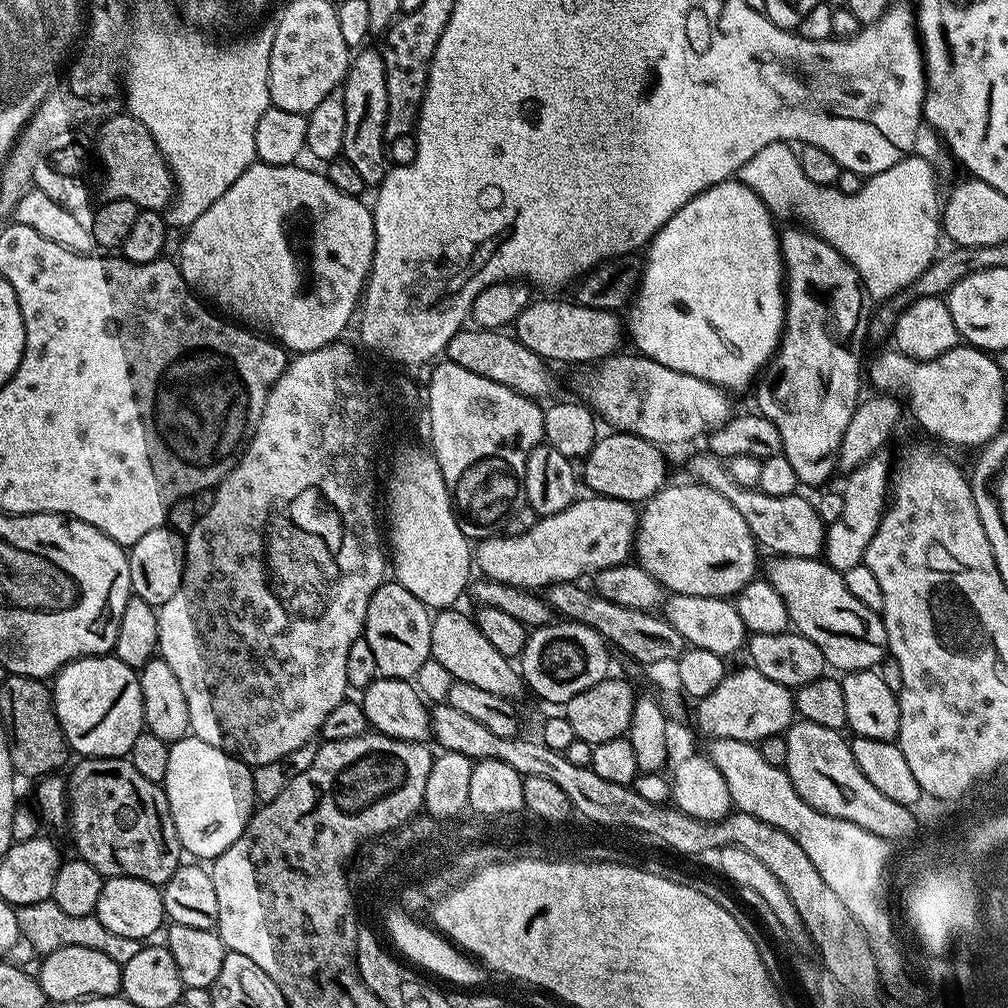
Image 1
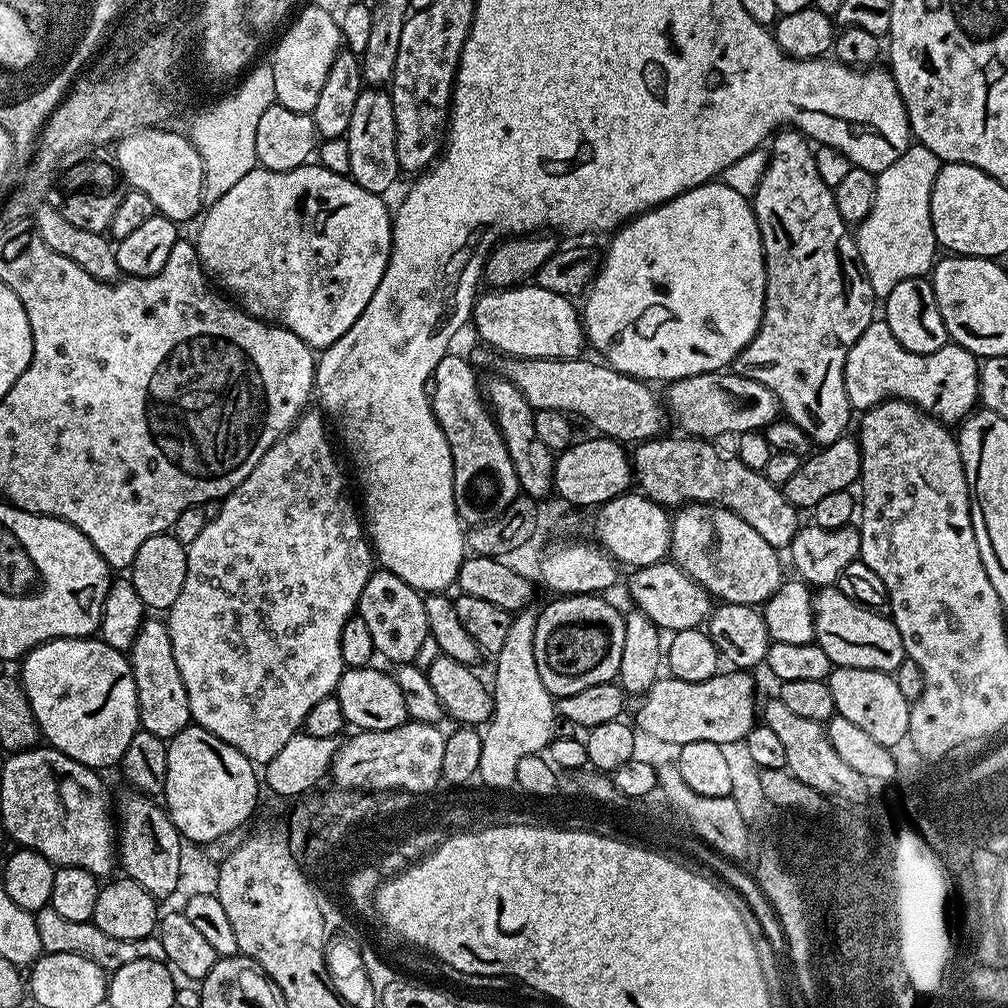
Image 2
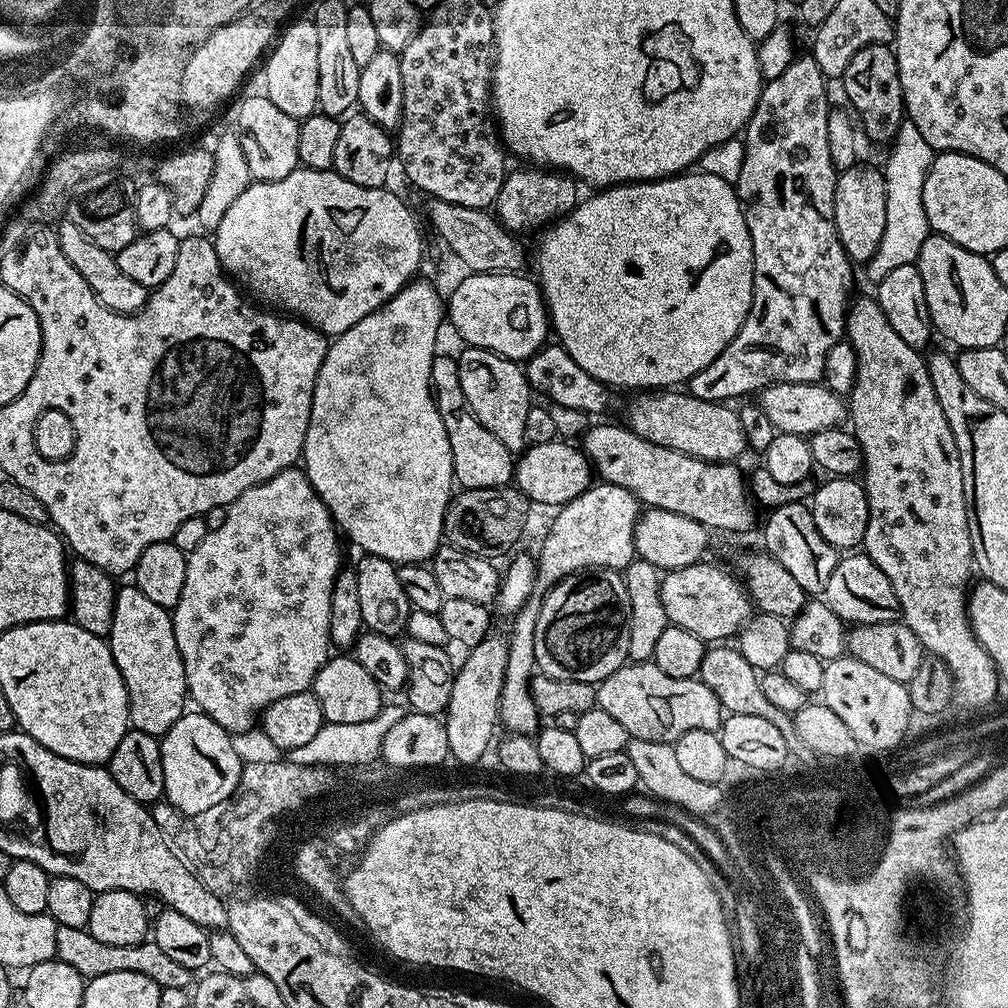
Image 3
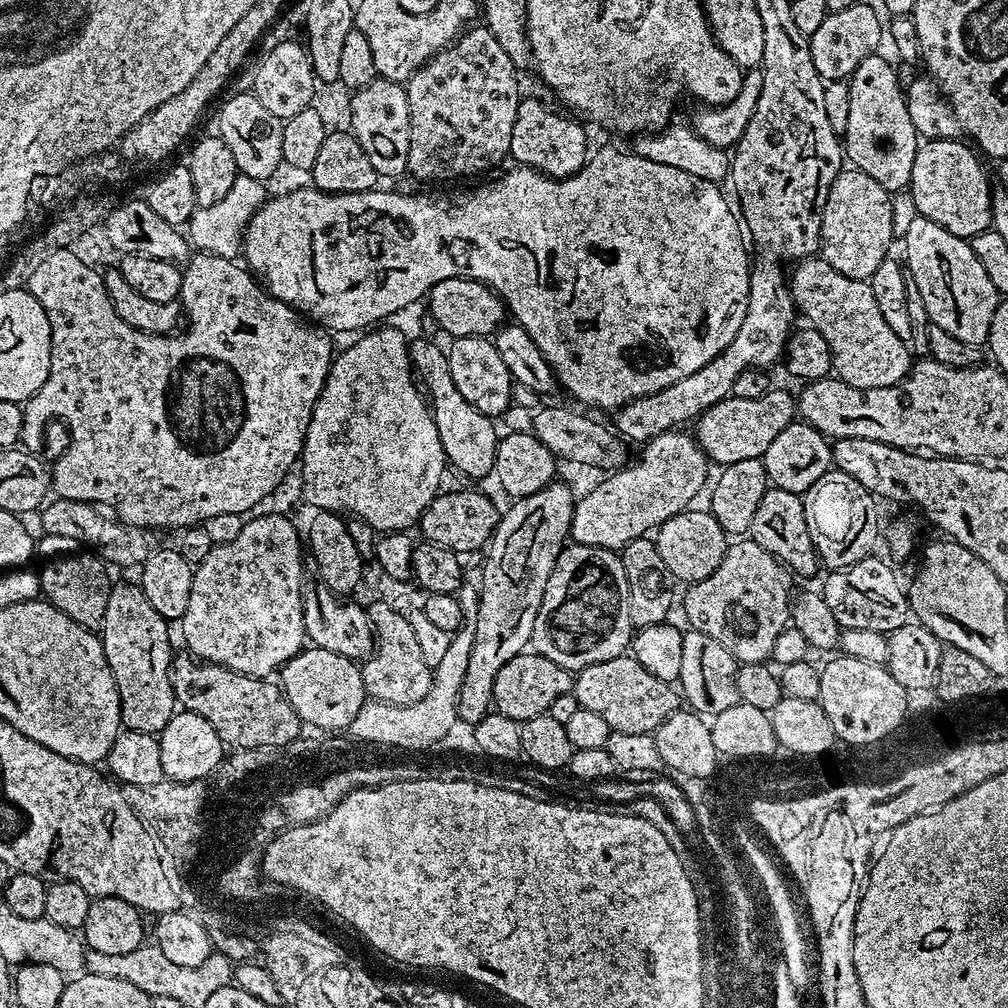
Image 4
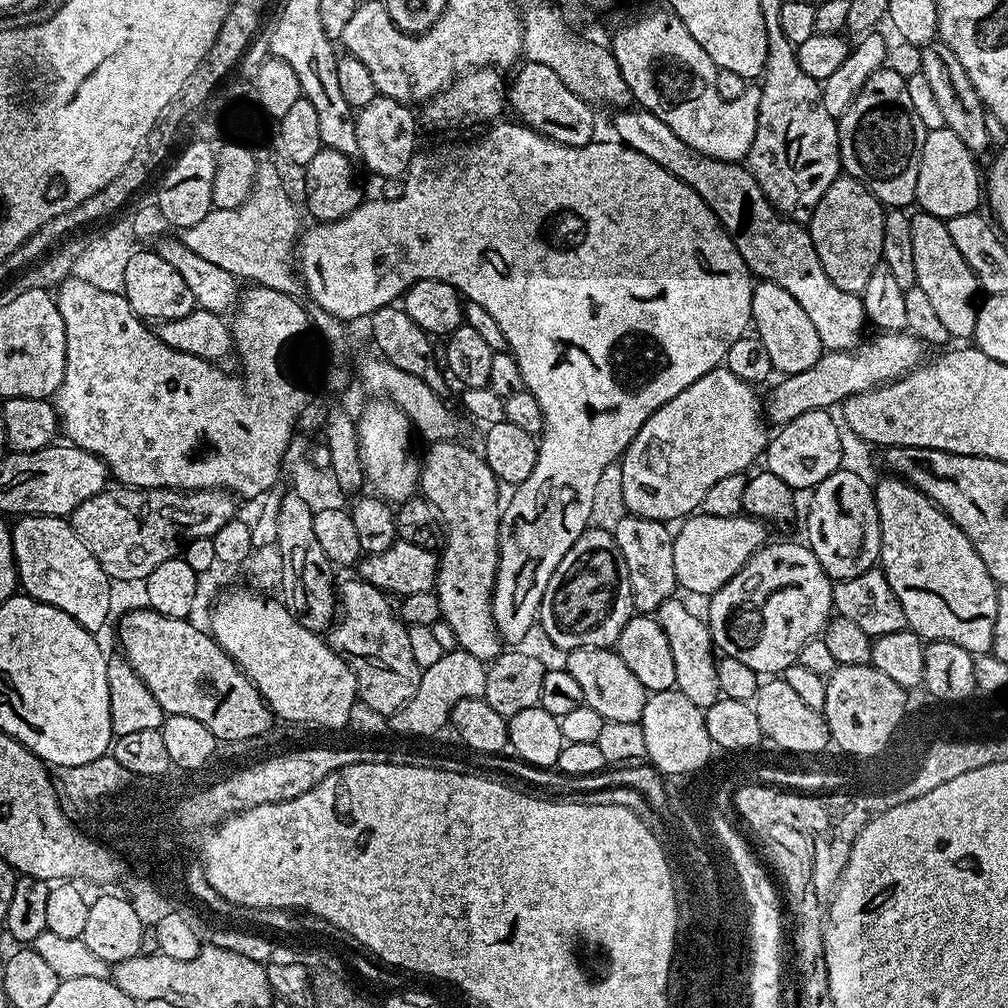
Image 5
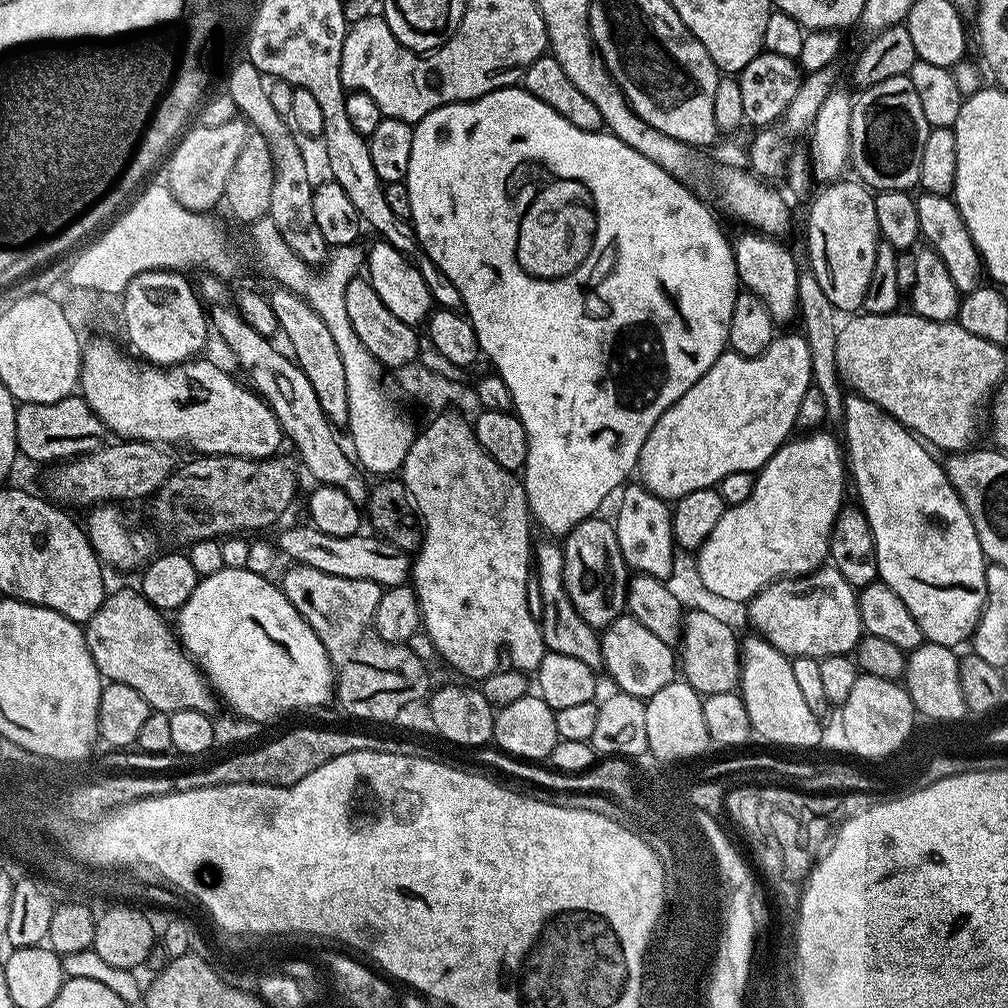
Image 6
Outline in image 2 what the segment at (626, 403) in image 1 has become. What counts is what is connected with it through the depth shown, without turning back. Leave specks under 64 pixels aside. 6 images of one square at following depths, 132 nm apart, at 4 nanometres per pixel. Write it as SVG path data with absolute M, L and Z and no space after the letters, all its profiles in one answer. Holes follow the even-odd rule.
M731 370L703 372L675 381L676 424L692 438L716 438L767 429L781 415L776 395L766 386Z

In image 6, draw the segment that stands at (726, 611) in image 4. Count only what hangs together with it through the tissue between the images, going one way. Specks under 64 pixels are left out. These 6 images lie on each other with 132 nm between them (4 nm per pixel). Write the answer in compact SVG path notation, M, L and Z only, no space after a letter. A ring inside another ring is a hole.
M817 567L811 574L773 579L747 601L748 616L760 631L757 633L786 657L842 656L851 653L860 640L862 629L856 605L857 589L842 578L837 568L824 567Z

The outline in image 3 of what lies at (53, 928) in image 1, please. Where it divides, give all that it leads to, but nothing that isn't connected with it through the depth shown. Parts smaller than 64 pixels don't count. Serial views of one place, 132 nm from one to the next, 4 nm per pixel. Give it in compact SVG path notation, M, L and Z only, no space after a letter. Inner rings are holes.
M74 926L57 927L55 959L66 962L66 966L74 966L74 970L78 970L78 974L85 978L118 974L118 970L134 970L134 974L146 974L146 978L154 978L154 982L158 982L160 988L188 988L194 980L193 969L178 966L174 958L166 958L166 953L158 950L155 942L134 946L110 946L110 942L98 942L98 938L94 938L94 934L90 934L87 928Z

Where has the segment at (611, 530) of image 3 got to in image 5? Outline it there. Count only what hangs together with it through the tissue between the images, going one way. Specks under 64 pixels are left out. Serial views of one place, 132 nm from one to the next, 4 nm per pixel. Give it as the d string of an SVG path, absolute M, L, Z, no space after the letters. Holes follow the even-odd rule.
M721 366L710 370L698 378L698 382L686 386L682 394L670 398L670 402L654 410L622 457L622 490L625 492L627 511L651 520L679 521L693 515L703 505L706 490L710 490L718 478L747 473L748 467L759 456L761 459L765 455L770 439L769 425L762 415L762 400L756 397L756 392L753 385L730 374L727 366Z

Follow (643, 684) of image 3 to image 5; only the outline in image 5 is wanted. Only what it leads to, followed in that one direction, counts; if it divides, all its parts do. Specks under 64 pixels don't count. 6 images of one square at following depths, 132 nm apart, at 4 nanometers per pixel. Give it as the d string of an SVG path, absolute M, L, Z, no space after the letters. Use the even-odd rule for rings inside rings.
M574 648L562 660L563 667L582 686L585 704L589 704L606 722L637 722L646 706L649 693L634 676L634 670L622 662L612 648Z

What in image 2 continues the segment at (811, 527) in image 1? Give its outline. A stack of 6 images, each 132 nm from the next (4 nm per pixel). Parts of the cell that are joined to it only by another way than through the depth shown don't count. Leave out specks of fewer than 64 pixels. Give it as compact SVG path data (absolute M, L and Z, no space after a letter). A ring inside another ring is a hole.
M667 436L637 443L634 448L636 453L634 451L631 453L634 480L637 485L640 483L638 488L643 495L649 496L655 504L665 506L671 506L671 504L676 504L675 506L719 504L720 507L738 514L738 518L742 518L742 522L750 522L750 526L754 526L754 530L758 530L758 534L762 534L762 538L766 538L766 542L770 542L770 546L784 550L791 545L802 524L802 521L796 517L799 516L798 509L786 499L783 491L777 485L771 484L767 480L763 472L750 470L750 466L743 464L735 454L728 454L728 457L724 457L712 445L715 443L709 442L707 439L680 438L684 440L675 440L674 437Z

